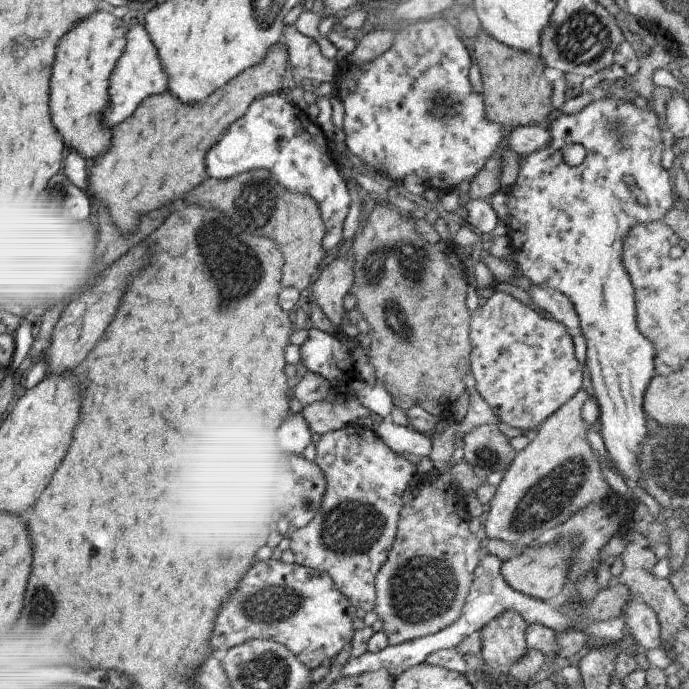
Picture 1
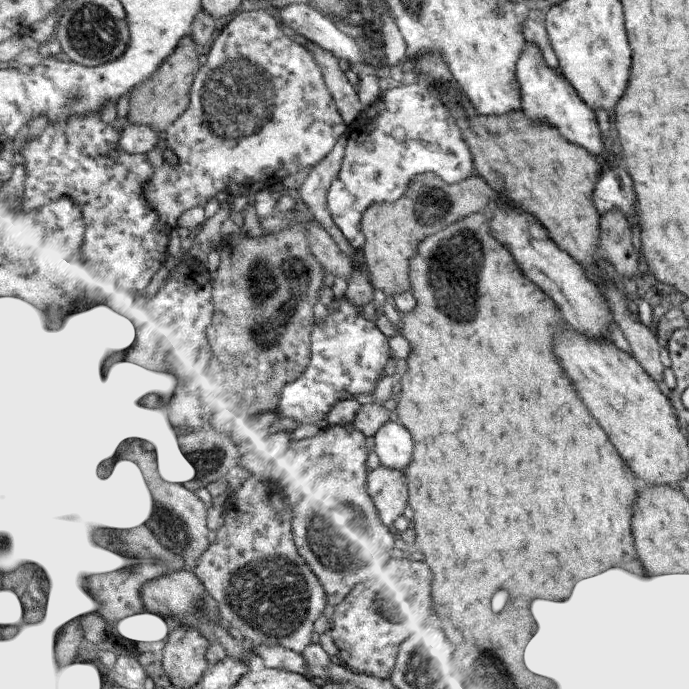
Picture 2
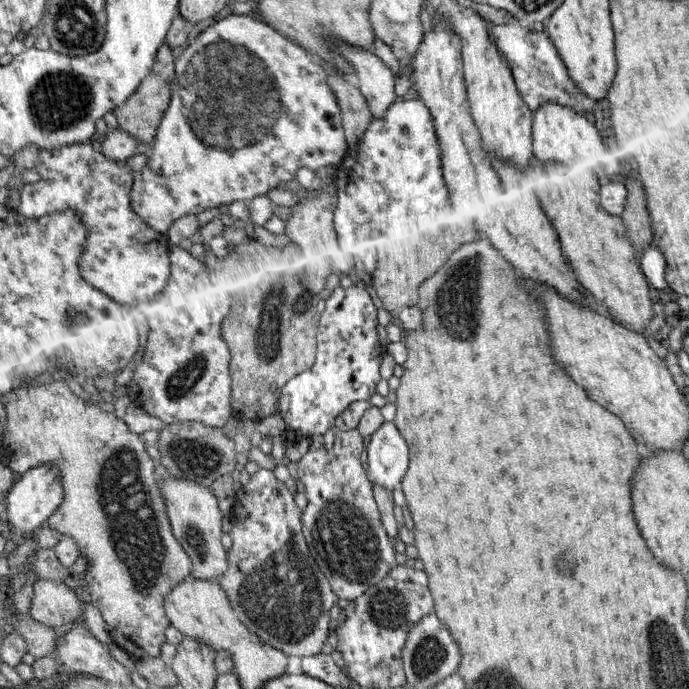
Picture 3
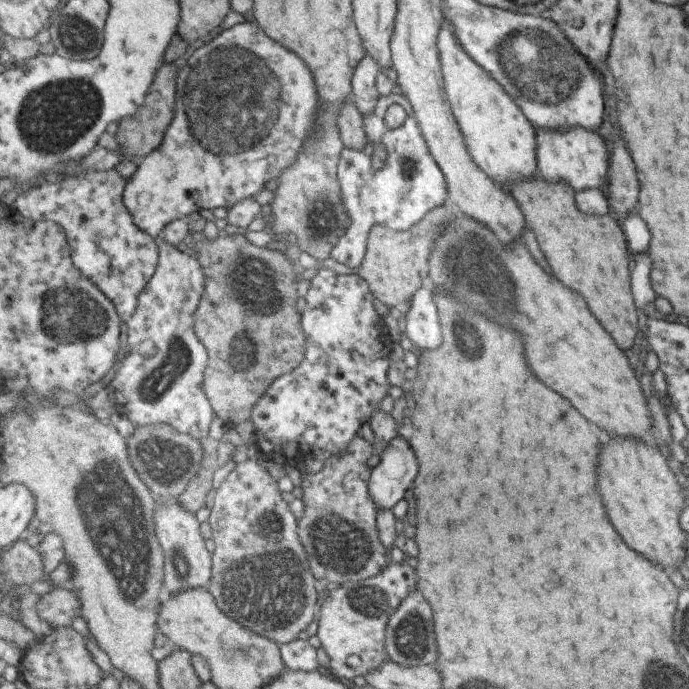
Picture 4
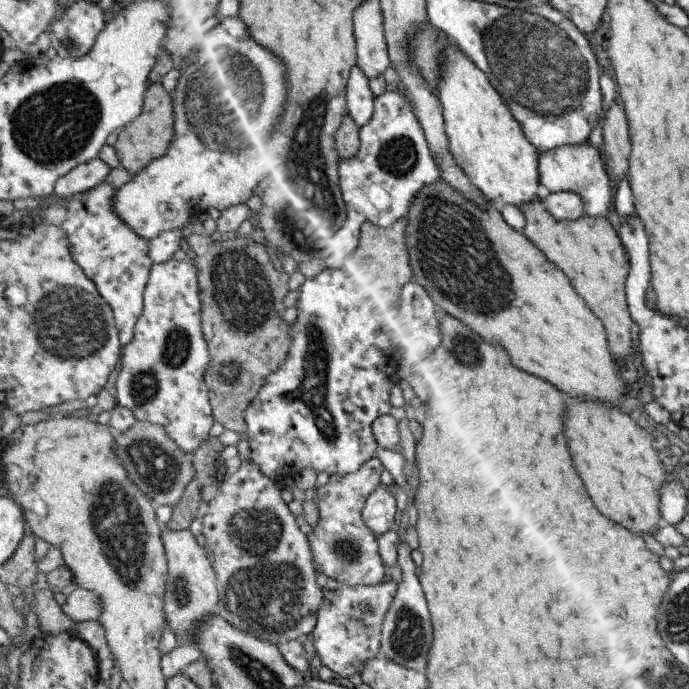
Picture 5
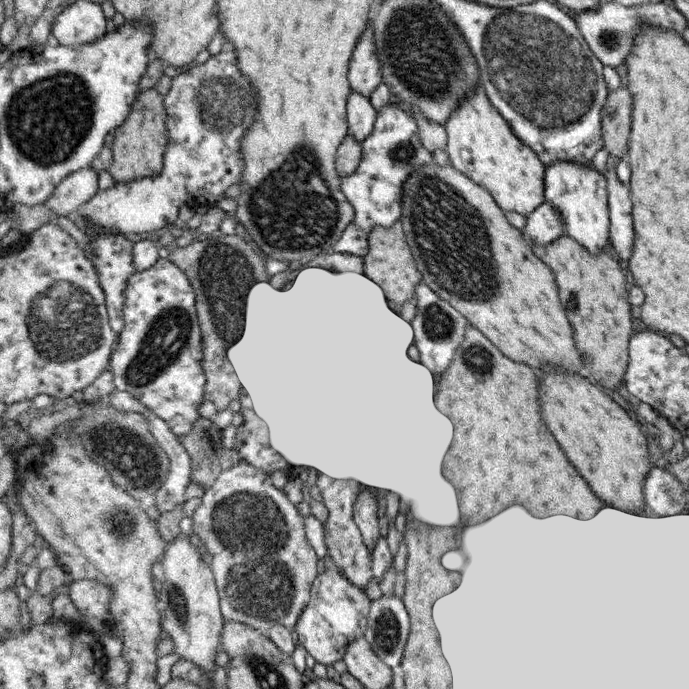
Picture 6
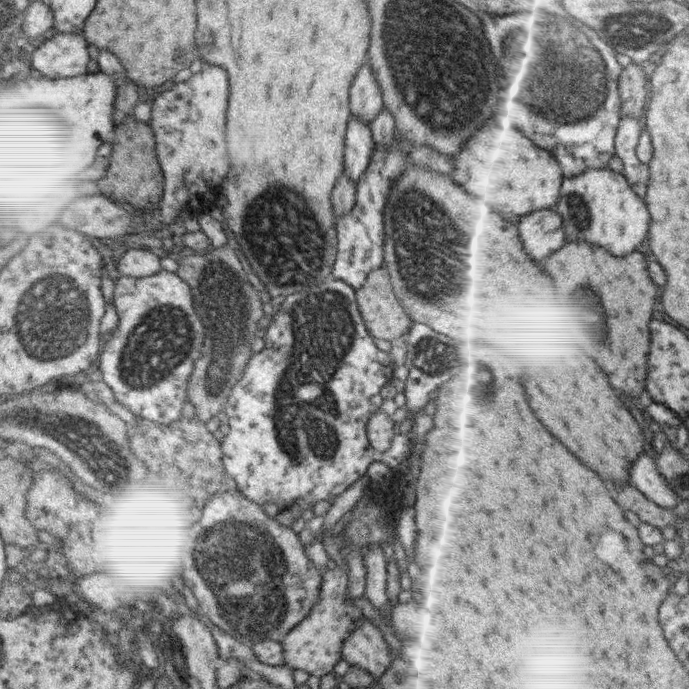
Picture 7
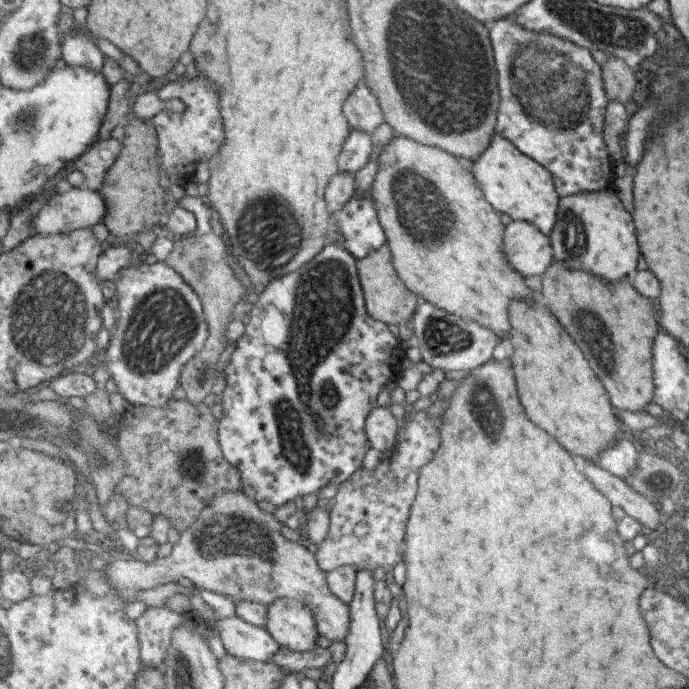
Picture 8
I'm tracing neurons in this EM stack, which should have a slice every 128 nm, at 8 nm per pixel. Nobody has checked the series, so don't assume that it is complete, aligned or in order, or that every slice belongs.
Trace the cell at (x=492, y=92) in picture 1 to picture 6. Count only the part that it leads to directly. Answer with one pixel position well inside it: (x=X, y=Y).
(x=140, y=149)

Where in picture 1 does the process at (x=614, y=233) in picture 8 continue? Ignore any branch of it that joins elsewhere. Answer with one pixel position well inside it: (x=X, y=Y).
(x=136, y=75)

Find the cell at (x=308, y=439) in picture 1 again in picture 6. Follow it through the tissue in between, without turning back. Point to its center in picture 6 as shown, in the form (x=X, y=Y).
(x=366, y=507)

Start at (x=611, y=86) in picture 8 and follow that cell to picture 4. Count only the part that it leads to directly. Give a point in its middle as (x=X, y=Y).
(x=624, y=189)

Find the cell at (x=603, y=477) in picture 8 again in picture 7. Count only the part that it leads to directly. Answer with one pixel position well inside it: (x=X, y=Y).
(x=629, y=496)

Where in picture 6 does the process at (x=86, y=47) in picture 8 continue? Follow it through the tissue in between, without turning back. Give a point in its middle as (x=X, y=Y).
(x=84, y=21)

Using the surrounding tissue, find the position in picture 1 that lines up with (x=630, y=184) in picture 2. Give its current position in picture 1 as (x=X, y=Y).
(x=54, y=188)

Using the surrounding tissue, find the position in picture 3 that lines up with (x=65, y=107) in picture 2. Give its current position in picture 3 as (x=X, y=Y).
(x=61, y=105)

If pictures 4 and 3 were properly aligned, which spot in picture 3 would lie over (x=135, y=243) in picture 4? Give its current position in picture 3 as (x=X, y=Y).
(x=136, y=246)

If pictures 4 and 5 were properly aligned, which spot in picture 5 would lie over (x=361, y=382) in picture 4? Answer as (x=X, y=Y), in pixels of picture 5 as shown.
(x=365, y=388)

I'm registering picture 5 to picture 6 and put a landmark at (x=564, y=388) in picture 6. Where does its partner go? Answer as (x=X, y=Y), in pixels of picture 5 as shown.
(x=563, y=389)

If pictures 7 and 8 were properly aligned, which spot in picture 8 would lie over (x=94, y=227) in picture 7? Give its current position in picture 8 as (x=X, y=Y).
(x=90, y=218)

